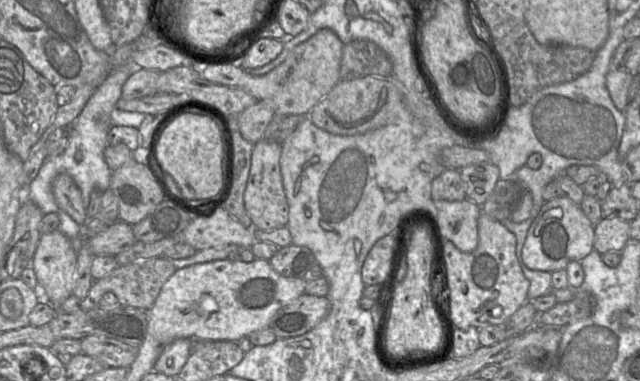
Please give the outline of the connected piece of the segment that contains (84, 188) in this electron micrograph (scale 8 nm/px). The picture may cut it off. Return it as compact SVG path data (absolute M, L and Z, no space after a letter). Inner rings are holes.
M128 62L112 69L103 83L96 89L84 109L71 126L71 137L64 152L56 157L47 158L36 177L23 186L23 198L33 201L43 214L55 213L59 218L58 230L72 241L79 241L80 225L65 211L60 209L52 192L52 182L59 174L67 174L73 178L80 189L85 210L89 204L90 194L94 189L105 191L109 189L112 170L104 159L104 149L107 146L107 135L112 126L127 126L139 128L146 115L144 113L120 110L116 107L122 95L122 88L127 79L140 67L134 62Z

